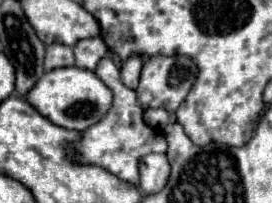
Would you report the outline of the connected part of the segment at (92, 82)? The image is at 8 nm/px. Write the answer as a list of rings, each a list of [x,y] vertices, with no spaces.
[[[69,66],[69,68],[57,68],[51,72],[43,74],[43,80],[39,80],[39,84],[35,84],[35,88],[31,88],[31,92],[27,92],[25,100],[47,120],[51,120],[53,124],[67,128],[67,130],[77,130],[83,132],[85,128],[93,126],[95,122],[99,122],[107,110],[111,108],[111,100],[113,94],[111,90],[97,78],[95,72],[77,68],[77,66]]]

